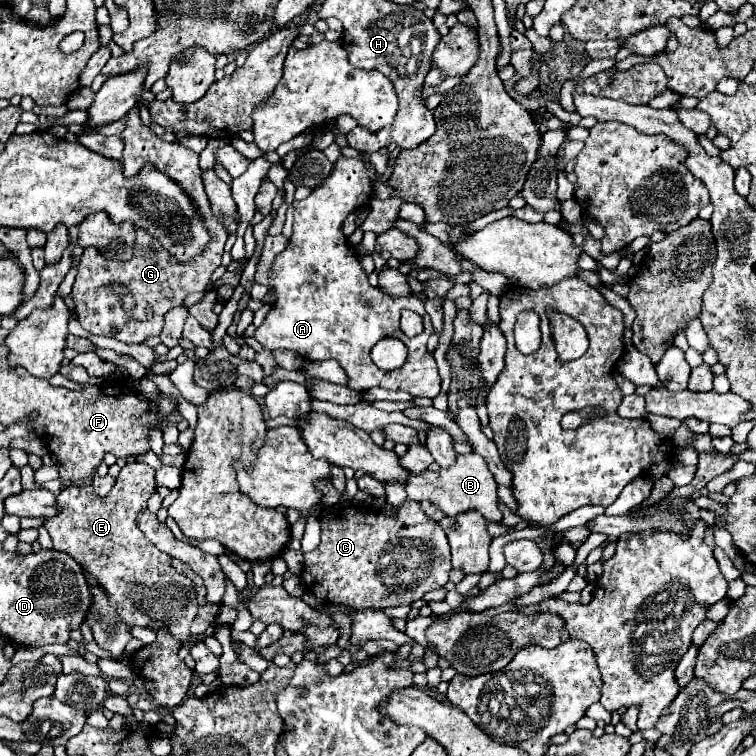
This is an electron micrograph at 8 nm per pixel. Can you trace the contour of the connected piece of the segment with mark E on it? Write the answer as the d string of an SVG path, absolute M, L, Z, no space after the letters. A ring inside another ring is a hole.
M128 463L106 497L98 497L92 485L64 489L58 495L60 515L48 519L44 527L54 541L54 549L72 555L106 589L110 603L130 627L166 629L186 643L198 611L194 585L170 565L170 555L152 545L136 527L136 515L146 507L152 493L156 493L154 469L146 463Z

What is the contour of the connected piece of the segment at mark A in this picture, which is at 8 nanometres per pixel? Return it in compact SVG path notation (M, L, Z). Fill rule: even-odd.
M340 157L330 179L306 199L294 201L294 233L286 251L276 257L272 267L270 289L276 299L254 337L266 349L298 351L308 361L336 359L350 377L348 387L358 393L384 387L434 399L440 393L440 385L436 385L436 361L426 353L432 323L424 303L414 295L392 299L378 287L370 287L356 251L342 233L344 219L370 201L370 191L370 177L362 159ZM402 309L412 309L424 319L422 335L406 337L398 329ZM384 337L396 337L408 347L406 363L396 371L380 371L370 359L370 349Z

